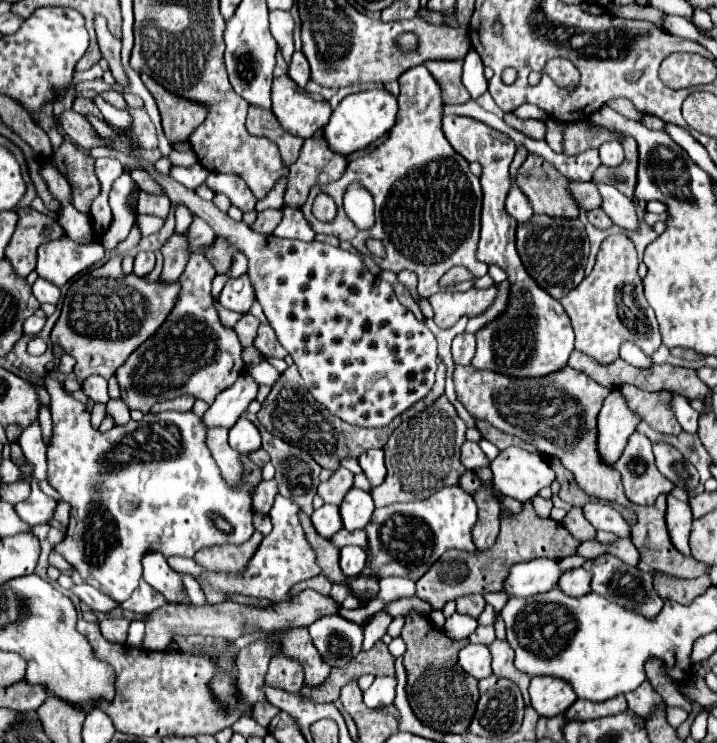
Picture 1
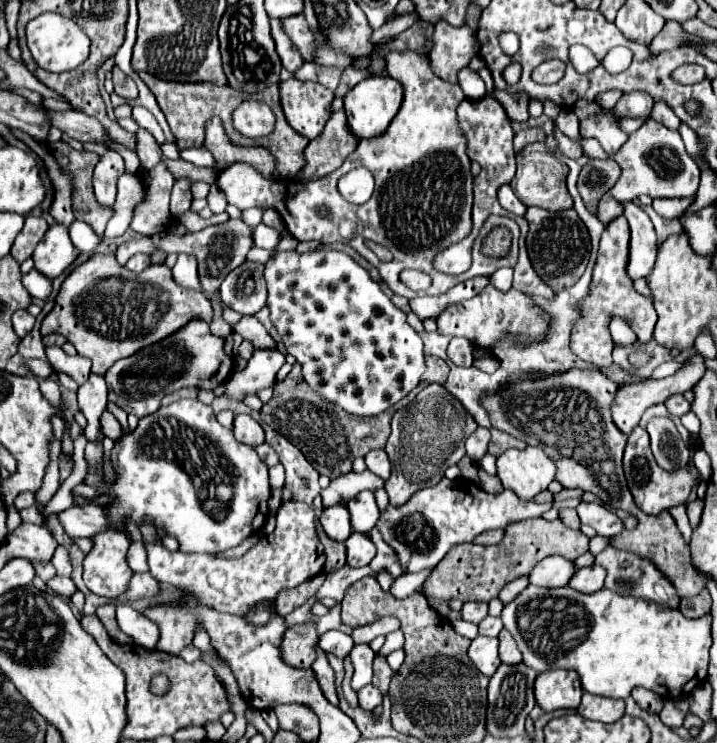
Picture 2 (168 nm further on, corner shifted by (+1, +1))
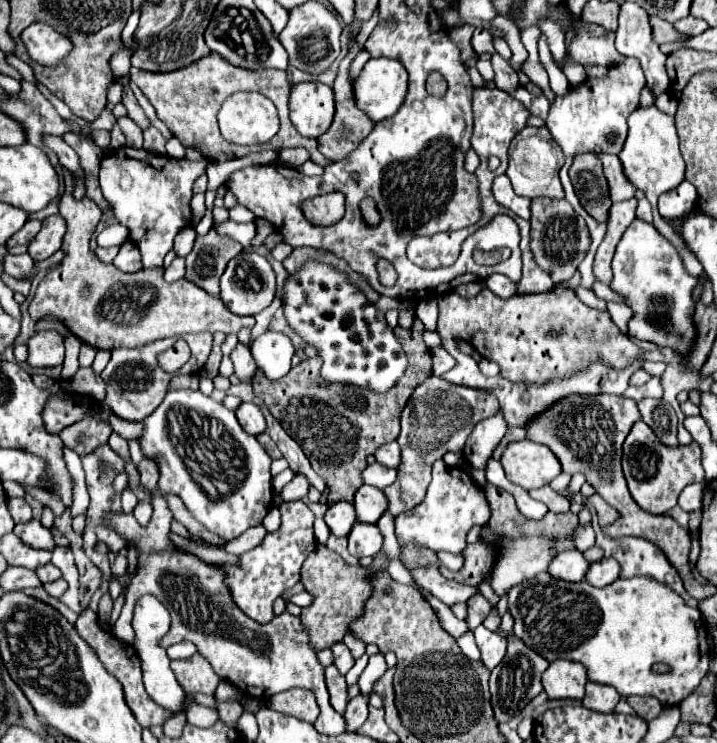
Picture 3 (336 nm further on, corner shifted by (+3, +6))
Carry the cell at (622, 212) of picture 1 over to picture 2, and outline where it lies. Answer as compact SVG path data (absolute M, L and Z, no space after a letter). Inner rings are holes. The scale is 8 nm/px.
M622 201L622 207L624 217L630 223L628 275L632 279L646 277L656 261L656 233L652 221L634 201Z

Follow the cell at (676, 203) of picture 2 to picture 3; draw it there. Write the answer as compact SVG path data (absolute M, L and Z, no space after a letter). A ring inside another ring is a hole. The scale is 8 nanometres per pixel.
M682 182L658 198L658 212L662 218L676 218L688 212L692 202L696 202L696 190L690 182Z

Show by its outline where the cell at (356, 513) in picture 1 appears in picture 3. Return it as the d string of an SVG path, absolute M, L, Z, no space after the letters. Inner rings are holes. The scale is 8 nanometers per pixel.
M362 484L360 490L356 492L354 506L356 506L356 516L358 516L360 522L374 524L386 512L388 500L386 500L386 496L384 496L384 492L380 488Z

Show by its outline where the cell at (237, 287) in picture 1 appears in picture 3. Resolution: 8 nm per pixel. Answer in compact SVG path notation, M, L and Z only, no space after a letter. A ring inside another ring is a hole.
M244 250L236 258L232 258L220 278L220 298L226 304L226 308L238 316L256 316L258 312L270 306L274 294L276 294L276 280L270 262L264 256L250 250Z

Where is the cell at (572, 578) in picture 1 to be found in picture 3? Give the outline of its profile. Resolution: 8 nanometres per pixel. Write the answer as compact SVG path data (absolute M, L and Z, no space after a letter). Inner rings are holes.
M602 558L598 562L592 562L586 574L586 580L596 588L604 588L618 578L620 578L620 564L614 558Z

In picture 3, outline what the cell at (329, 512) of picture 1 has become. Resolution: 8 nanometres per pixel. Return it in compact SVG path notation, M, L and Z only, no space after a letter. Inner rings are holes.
M340 500L336 504L332 504L324 516L328 528L332 534L336 536L348 536L348 532L352 530L354 522L356 522L356 512L354 506L346 500Z

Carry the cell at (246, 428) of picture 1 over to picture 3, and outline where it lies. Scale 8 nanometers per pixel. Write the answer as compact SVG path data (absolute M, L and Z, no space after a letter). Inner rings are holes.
M242 402L236 410L236 418L238 418L240 426L244 426L244 430L252 436L258 436L266 430L266 418L264 418L262 410L252 402Z

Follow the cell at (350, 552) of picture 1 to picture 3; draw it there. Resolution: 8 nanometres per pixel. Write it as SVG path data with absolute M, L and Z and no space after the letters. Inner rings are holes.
M356 522L348 536L348 550L352 556L376 556L382 550L382 534L376 524Z

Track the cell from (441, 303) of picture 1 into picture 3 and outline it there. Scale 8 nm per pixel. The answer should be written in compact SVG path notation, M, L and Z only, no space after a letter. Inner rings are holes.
M488 288L474 298L462 298L456 292L444 292L436 296L440 306L438 316L438 334L442 340L464 340L482 356L500 366L500 374L510 382L524 384L544 384L554 378L568 378L592 362L602 362L608 368L624 370L638 356L640 348L618 330L606 310L588 308L582 304L570 288L554 288L542 294L516 294L508 300L498 298Z

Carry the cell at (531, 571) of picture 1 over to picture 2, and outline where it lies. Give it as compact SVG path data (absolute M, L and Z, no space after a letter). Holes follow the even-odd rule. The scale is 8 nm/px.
M550 555L534 565L534 569L528 575L528 581L540 587L562 587L568 585L574 571L576 567L572 561L558 555Z

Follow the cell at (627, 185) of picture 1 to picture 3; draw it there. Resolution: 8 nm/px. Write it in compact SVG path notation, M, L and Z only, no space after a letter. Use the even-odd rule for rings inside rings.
M580 154L580 158L574 158L570 166L570 180L582 208L594 220L606 222L612 200L600 158L596 154Z

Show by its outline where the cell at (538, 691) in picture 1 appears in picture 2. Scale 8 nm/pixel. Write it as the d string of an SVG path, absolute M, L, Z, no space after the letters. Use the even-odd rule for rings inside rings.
M566 669L544 671L536 677L534 695L536 695L536 703L546 713L558 709L576 709L582 697L578 673Z

